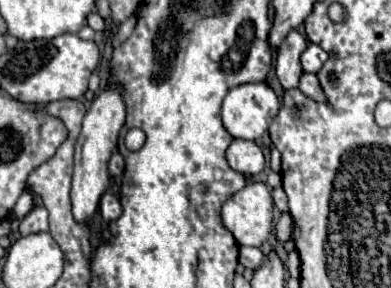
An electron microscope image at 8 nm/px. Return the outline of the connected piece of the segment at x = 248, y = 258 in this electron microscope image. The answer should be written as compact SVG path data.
M240 247L240 263L250 269L258 269L262 265L262 251L256 247Z

